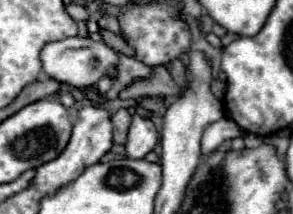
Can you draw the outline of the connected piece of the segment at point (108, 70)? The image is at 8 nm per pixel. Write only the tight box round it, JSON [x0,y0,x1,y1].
[40,36,118,90]

